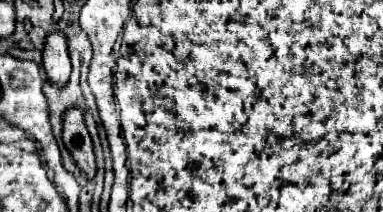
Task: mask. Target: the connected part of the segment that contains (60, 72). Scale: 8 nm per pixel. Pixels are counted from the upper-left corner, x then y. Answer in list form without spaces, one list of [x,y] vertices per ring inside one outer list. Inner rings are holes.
[[[50,34],[42,52],[42,64],[46,78],[52,86],[64,88],[70,78],[70,58],[66,38],[62,34]]]

